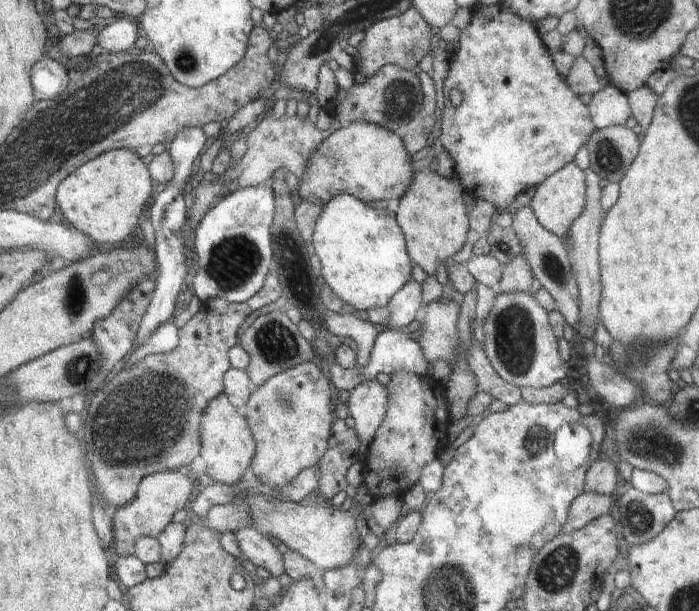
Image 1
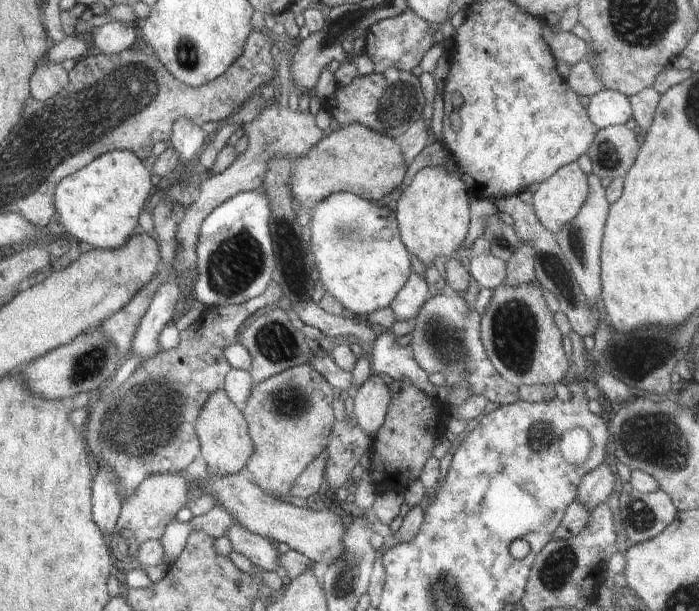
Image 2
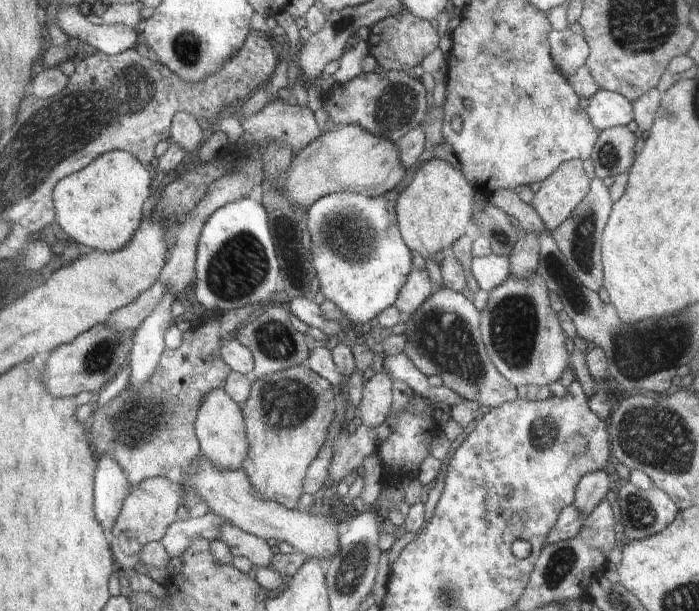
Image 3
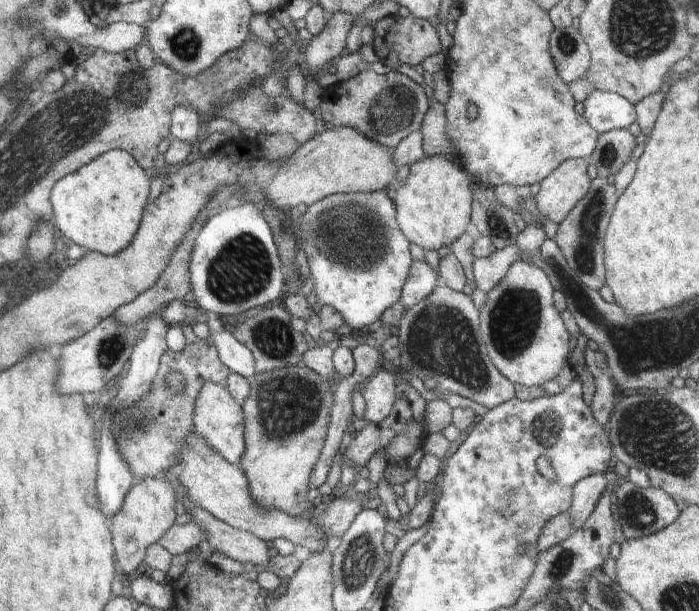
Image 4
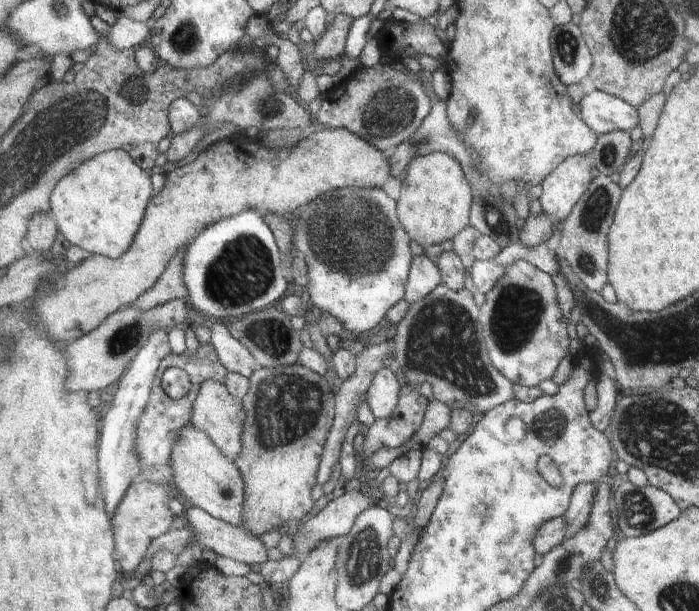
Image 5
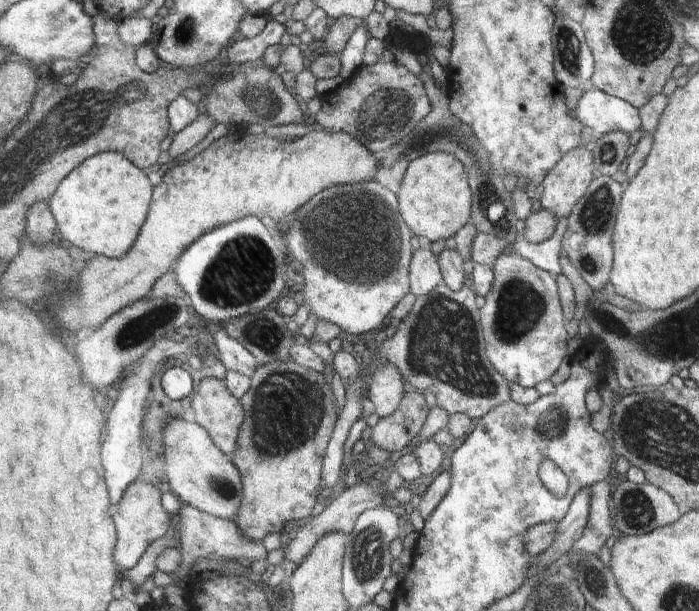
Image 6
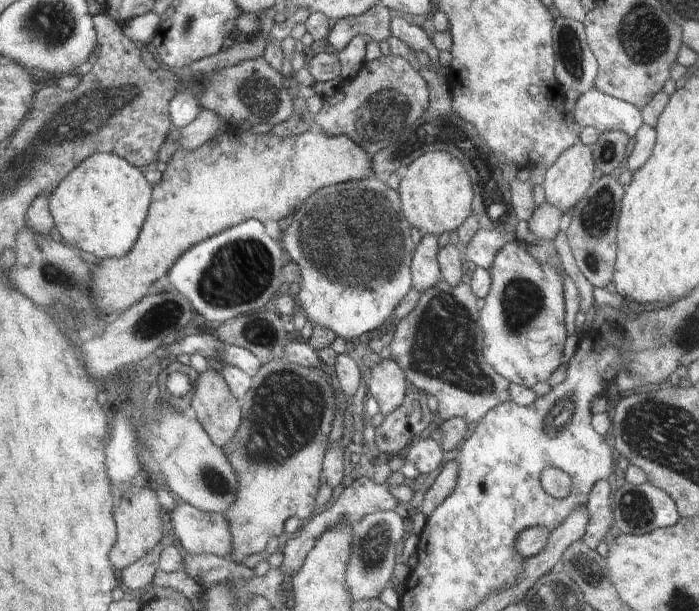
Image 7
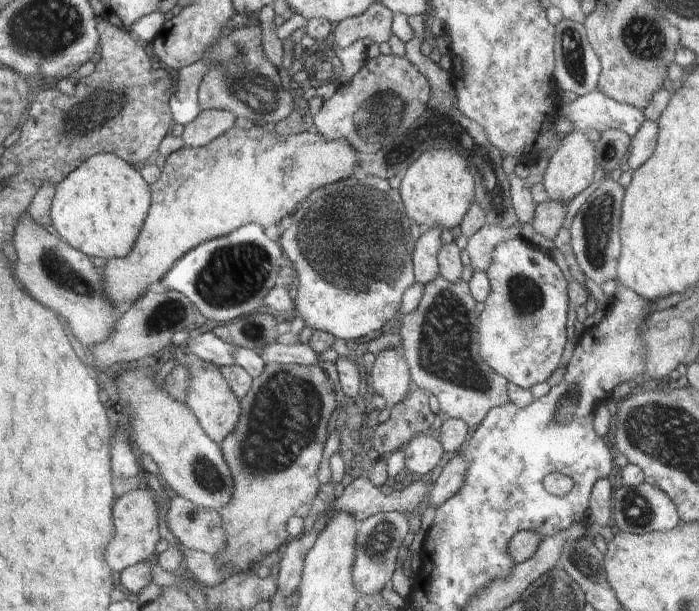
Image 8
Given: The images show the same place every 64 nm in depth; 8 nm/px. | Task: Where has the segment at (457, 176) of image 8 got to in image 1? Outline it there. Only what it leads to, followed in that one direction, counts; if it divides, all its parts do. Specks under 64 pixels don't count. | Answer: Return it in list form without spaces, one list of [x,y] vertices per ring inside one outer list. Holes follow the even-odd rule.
[[[425,169],[414,176],[414,184],[399,200],[395,216],[404,234],[407,254],[428,276],[436,276],[436,268],[444,264],[446,258],[460,253],[460,248],[466,242],[468,212],[462,200],[462,186]]]

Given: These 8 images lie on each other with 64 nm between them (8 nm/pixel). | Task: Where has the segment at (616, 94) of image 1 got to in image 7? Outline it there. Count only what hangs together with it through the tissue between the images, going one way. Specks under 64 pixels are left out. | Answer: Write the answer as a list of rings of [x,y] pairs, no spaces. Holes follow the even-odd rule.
[[[595,87],[577,98],[571,116],[582,128],[592,126],[600,133],[622,131],[635,136],[643,126],[643,116],[640,116],[636,105],[607,95]]]

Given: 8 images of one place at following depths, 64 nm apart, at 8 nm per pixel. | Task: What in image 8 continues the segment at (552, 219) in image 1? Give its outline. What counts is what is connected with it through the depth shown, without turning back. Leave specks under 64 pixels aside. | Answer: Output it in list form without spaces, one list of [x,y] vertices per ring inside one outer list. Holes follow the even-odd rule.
[[[574,130],[563,138],[558,148],[551,154],[549,162],[545,162],[543,185],[550,199],[569,203],[576,195],[584,192],[591,186],[592,174],[596,168],[594,160],[594,146],[582,131]]]

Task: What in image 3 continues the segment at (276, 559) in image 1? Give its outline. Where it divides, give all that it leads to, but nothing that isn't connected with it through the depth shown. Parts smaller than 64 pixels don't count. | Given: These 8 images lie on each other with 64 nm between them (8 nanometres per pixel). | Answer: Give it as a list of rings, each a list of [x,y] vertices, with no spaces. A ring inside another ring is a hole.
[[[228,521],[219,526],[216,539],[220,539],[230,549],[232,556],[246,556],[254,568],[268,567],[271,564],[271,542],[244,532]]]

